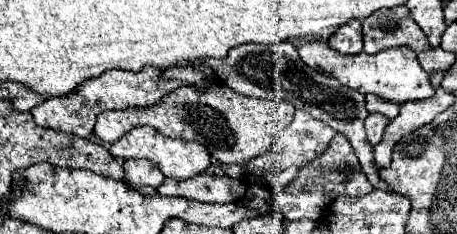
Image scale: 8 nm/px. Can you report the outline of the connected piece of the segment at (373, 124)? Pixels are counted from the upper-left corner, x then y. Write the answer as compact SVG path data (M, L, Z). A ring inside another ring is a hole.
M369 114L367 116L365 130L367 130L367 138L373 146L377 146L377 142L381 142L387 124L389 124L389 118L385 118L383 114Z

